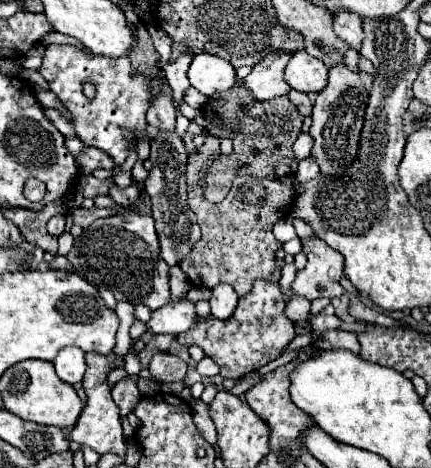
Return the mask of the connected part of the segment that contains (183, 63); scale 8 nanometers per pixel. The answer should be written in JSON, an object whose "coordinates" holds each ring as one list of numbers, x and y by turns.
{"coordinates":[[180,55,174,63,168,63,164,65,164,73,166,73,166,81,168,85,172,87,172,97,174,97,174,103,180,107,184,103,184,93,186,89,190,87,190,81,186,79,186,71,190,67,190,61,192,57,190,55]]}

